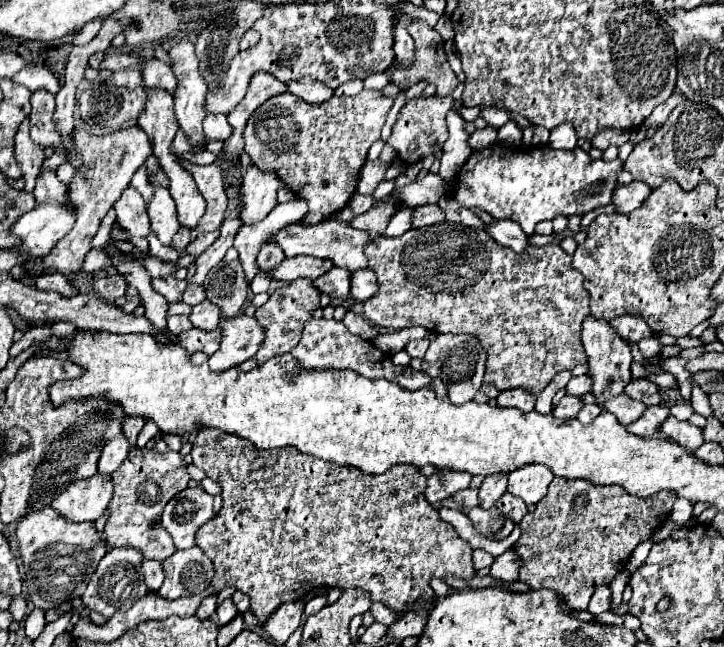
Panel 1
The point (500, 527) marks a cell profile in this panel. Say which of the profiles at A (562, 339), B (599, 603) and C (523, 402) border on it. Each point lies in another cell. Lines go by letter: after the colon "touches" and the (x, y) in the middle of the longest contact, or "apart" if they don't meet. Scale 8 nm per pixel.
A: apart
B: apart
C: apart

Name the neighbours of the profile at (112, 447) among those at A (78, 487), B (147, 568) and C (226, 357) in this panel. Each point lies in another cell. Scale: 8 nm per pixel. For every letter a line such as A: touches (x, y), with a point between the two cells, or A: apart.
A: touches (103, 474)
B: apart
C: apart

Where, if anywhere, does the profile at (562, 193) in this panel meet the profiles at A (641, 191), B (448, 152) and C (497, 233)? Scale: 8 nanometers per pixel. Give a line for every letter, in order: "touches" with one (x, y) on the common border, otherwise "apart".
A: touches (613, 194)
B: touches (461, 166)
C: touches (514, 221)

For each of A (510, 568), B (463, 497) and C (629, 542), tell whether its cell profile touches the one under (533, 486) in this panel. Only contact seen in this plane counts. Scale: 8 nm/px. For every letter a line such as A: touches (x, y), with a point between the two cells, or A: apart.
A: apart
B: apart
C: touches (547, 490)

